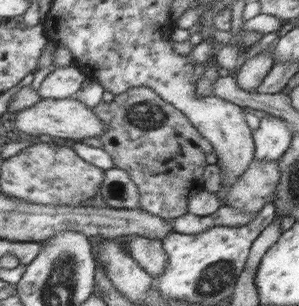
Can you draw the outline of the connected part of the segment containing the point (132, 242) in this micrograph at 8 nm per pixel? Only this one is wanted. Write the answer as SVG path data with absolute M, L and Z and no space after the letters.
M139 236L123 237L120 240L125 243L125 249L129 255L133 255L137 264L149 273L153 281L157 281L161 272L165 270L165 262L168 259L160 241Z

